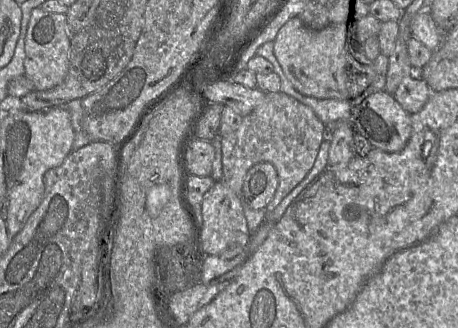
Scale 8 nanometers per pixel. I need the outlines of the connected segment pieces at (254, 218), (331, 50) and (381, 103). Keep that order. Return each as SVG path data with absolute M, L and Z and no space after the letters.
M279 91L266 93L264 101L243 117L240 127L234 133L221 138L223 168L221 181L240 198L245 176L257 163L271 163L278 174L276 192L265 210L253 210L242 202L251 235L265 221L266 211L274 210L312 169L319 147L324 140L325 127L309 106Z
M297 17L289 19L279 29L273 41L273 52L285 76L298 92L318 99L351 100L363 93L375 80L376 56L374 62L361 60L355 56L347 44L344 29L345 21L342 24L329 25L321 30L311 29Z
M386 90L374 92L361 103L352 106L348 122L355 133L363 135L373 147L385 152L400 152L408 142L412 131L411 114Z

